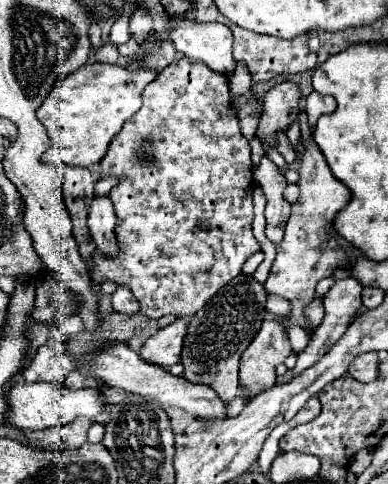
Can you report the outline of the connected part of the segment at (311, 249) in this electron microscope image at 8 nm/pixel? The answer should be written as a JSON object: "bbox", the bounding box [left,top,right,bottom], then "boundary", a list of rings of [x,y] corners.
{"bbox":[265,137,351,327],"boundary":[[[313,137],[305,141],[305,153],[301,155],[301,167],[297,173],[299,173],[299,179],[297,179],[299,199],[291,205],[293,209],[285,225],[285,237],[277,245],[277,257],[273,261],[265,289],[273,295],[281,295],[291,301],[291,317],[281,319],[283,325],[299,323],[301,327],[305,327],[303,309],[313,301],[317,283],[347,263],[343,249],[335,241],[337,233],[333,229],[333,217],[337,211],[341,211],[349,203],[351,193],[331,173]]]}

